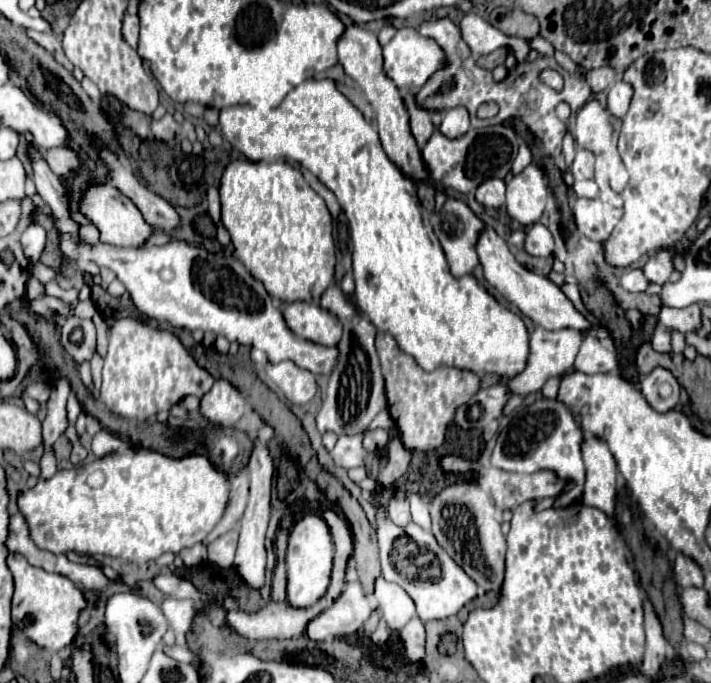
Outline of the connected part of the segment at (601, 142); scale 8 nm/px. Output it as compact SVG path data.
M591 99L581 107L575 125L575 141L579 147L589 149L595 155L609 149L613 141L613 125L597 99Z

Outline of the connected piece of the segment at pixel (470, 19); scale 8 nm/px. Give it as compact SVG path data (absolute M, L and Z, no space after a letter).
M467 13L461 19L459 29L463 33L465 43L469 45L469 49L477 57L489 55L499 47L511 45L511 37L509 35L505 35L501 29L493 27L491 23L487 23L483 17L479 17L475 13Z

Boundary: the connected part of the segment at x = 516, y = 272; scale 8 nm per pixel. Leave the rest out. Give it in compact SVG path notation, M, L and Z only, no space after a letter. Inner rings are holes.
M487 229L483 233L483 237L479 237L479 245L477 245L477 253L479 253L479 261L483 265L483 273L485 279L507 299L511 301L523 315L527 315L533 323L555 331L555 329L577 329L577 331L589 331L593 325L573 307L573 303L569 301L569 297L547 277L537 275L529 269L525 269L521 263L517 263L517 259L513 257L513 253L509 251L507 243L493 231Z

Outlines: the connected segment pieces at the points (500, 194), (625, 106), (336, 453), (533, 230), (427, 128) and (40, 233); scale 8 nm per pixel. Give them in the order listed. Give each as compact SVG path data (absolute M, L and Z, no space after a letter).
M497 177L483 181L483 185L477 187L475 199L483 207L491 207L491 209L501 207L505 203L505 181L497 179Z
M617 81L609 89L609 95L607 95L607 111L613 117L619 117L619 119L625 117L629 111L629 105L631 105L631 97L633 97L631 85L625 81Z
M355 433L355 435L341 435L331 451L331 457L335 459L337 465L351 469L351 467L361 467L365 465L367 451L363 447L363 437L365 433Z
M535 223L527 229L525 251L533 257L549 257L553 253L553 235L543 223Z
M413 93L405 95L405 105L411 113L409 117L409 127L411 127L411 133L419 145L419 149L427 143L427 139L431 137L431 133L435 131L433 123L431 123L431 111L425 111L425 109L419 109L415 107L415 101L413 101Z
M31 223L23 231L21 243L23 243L23 251L31 259L31 263L37 263L43 247L45 247L45 229L41 225L37 225L37 223Z

